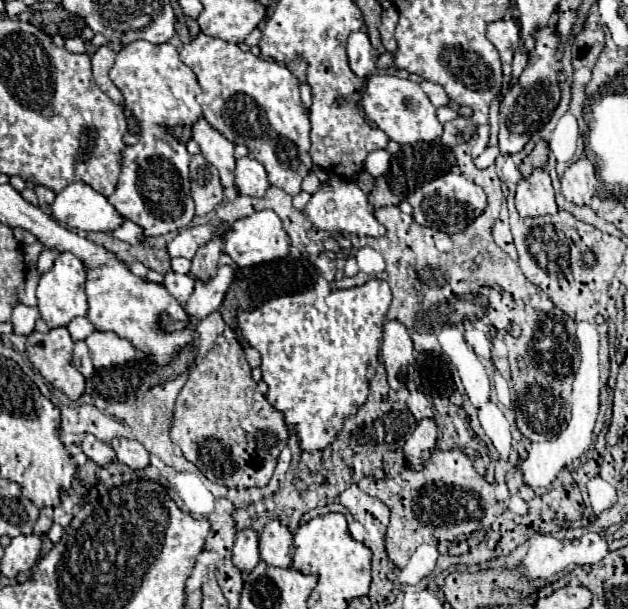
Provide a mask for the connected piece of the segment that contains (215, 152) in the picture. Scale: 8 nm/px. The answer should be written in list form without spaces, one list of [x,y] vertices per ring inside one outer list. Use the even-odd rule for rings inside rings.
[[[206,119],[194,123],[192,139],[198,141],[204,159],[218,169],[222,187],[226,189],[234,187],[234,167],[236,167],[234,145],[222,133],[214,131],[214,127],[206,123]]]

